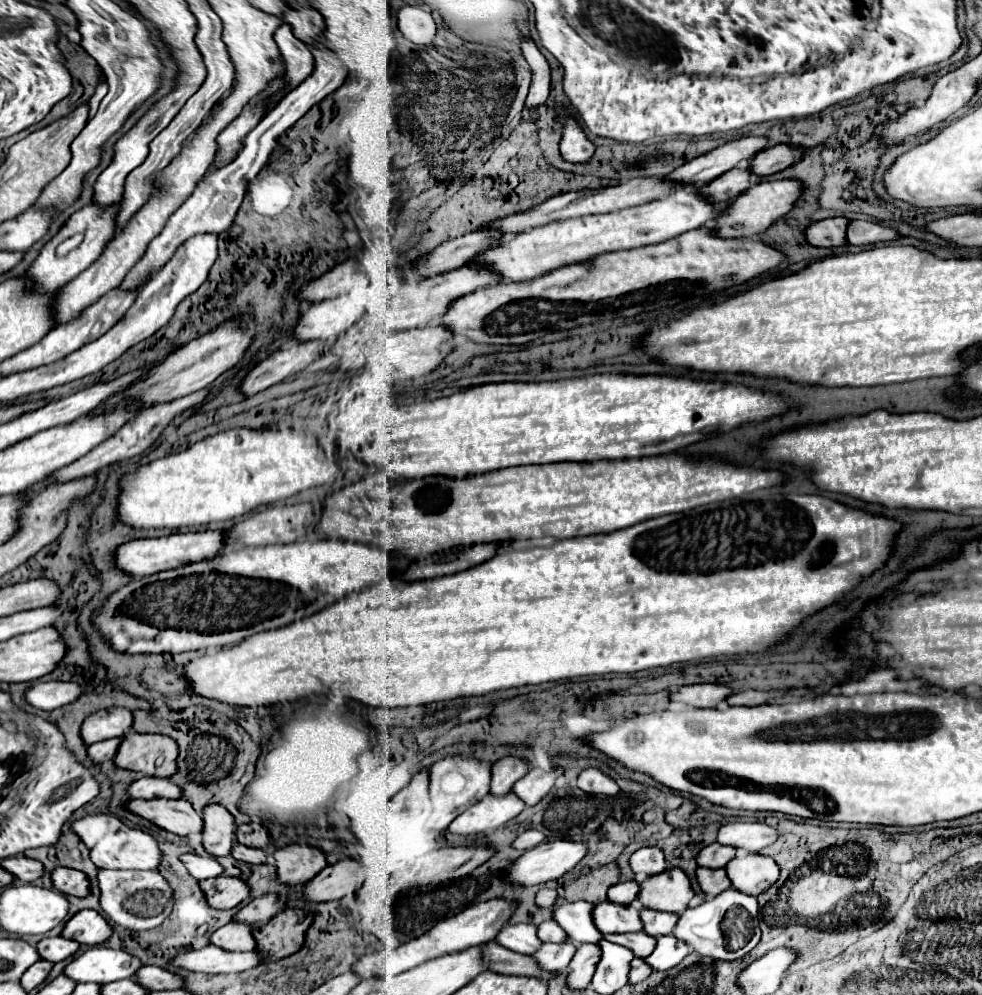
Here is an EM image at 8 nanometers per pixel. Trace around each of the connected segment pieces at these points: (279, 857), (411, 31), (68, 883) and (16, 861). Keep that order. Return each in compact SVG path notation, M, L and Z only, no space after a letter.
M285 845L275 849L275 867L277 867L277 877L279 881L287 885L297 885L297 883L307 883L309 877L313 879L319 871L327 867L325 853L317 847L309 845Z
M403 7L397 13L397 27L403 33L403 37L415 45L429 45L435 39L433 17L417 7Z
M57 867L51 875L53 885L57 891L63 895L73 895L73 897L87 897L89 891L89 879L85 873L69 867Z
M7 857L1 861L1 867L13 873L23 883L33 883L43 877L43 865L37 859L29 857Z

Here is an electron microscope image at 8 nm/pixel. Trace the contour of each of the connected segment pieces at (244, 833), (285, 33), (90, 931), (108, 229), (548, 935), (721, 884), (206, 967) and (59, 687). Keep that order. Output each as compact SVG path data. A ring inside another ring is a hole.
M259 823L237 825L235 839L247 847L257 847L257 849L269 849L269 845L271 845L271 837L269 837L267 827L259 825Z
M283 23L275 31L273 37L281 51L283 63L285 63L285 73L283 73L285 85L281 87L281 91L275 91L267 99L265 113L269 113L269 107L273 107L273 103L277 103L277 99L281 99L281 95L285 95L285 91L293 91L293 87L297 87L297 83L301 83L301 79L305 79L305 75L309 75L309 71L313 69L313 55L309 51L309 47L293 37L291 27L287 23Z
M83 909L77 915L73 915L63 929L63 937L75 939L81 945L101 945L111 935L113 929L107 923L107 919L99 911L91 909Z
M89 203L83 209L75 211L69 217L69 221L61 227L61 231L43 247L41 255L37 257L37 261L27 269L27 273L33 275L33 281L35 281L37 289L39 291L59 289L59 287L67 285L71 279L75 279L79 273L83 273L101 255L101 251L105 249L105 245L113 239L113 235L115 235L115 219L117 219L115 215L117 215L119 209L121 209L121 203L117 207L113 207L113 211L109 211L109 215L101 215L101 211L97 211L97 207L93 207L93 203ZM77 233L83 235L83 241L73 251L69 251L65 257L59 257L57 255L57 245L63 243L65 239L77 235Z
M553 919L543 921L543 923L539 925L537 935L539 935L539 939L541 939L543 943L549 943L549 941L559 943L559 941L565 939L565 931L561 931L561 925L559 925L559 923L553 923Z
M699 867L697 869L697 883L699 887L703 889L705 895L719 895L721 891L729 889L731 883L729 883L729 877L725 875L725 869L707 869L707 867Z
M207 945L199 951L181 953L173 959L173 965L189 969L189 971L203 971L203 973L241 973L261 965L265 957L253 951L221 951L221 947Z
M47 681L47 683L35 683L27 691L27 701L43 711L53 711L61 705L73 703L81 695L81 685L79 683L69 683L69 681Z

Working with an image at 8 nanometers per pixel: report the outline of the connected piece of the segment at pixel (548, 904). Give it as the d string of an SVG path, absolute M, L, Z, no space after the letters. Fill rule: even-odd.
M541 889L537 893L537 907L545 909L545 911L553 911L555 903L557 903L557 891L555 889Z

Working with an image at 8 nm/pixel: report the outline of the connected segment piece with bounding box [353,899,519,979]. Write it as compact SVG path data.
M489 899L489 901L483 901L483 903L477 903L477 905L471 905L467 907L465 911L453 915L453 917L447 917L443 921L439 921L435 927L431 927L427 933L423 933L421 937L417 939L411 939L409 943L403 943L399 945L389 959L389 963L385 961L383 963L383 957L377 953L371 953L371 955L365 955L361 957L355 965L353 965L353 971L357 975L361 975L363 979L369 979L369 977L385 977L385 975L397 975L397 973L403 973L415 965L421 965L429 959L435 959L435 957L441 957L441 955L447 955L447 953L453 953L453 951L461 951L465 947L471 947L471 945L479 945L479 943L485 943L485 941L493 941L497 937L497 933L507 925L507 921L511 919L511 915L515 913L519 901L515 899Z

